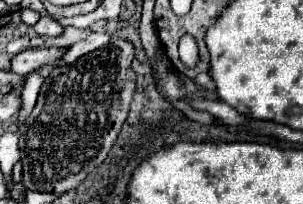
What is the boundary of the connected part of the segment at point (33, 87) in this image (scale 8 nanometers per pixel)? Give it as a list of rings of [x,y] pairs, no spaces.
[[[34,71],[27,76],[26,85],[22,90],[23,106],[17,117],[17,126],[20,127],[22,123],[30,116],[34,105],[36,104],[40,88],[44,82],[44,77],[41,71]]]

